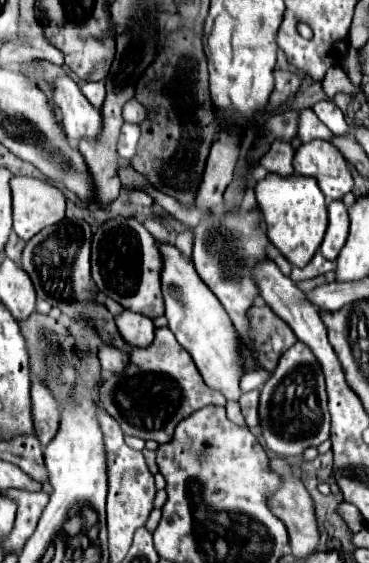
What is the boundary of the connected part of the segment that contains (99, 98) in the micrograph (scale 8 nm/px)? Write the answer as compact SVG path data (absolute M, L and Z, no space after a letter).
M98 81L98 83L82 83L82 93L84 93L84 97L96 107L96 109L100 109L102 107L102 103L104 103L104 99L106 99L106 91L104 91L104 81Z

